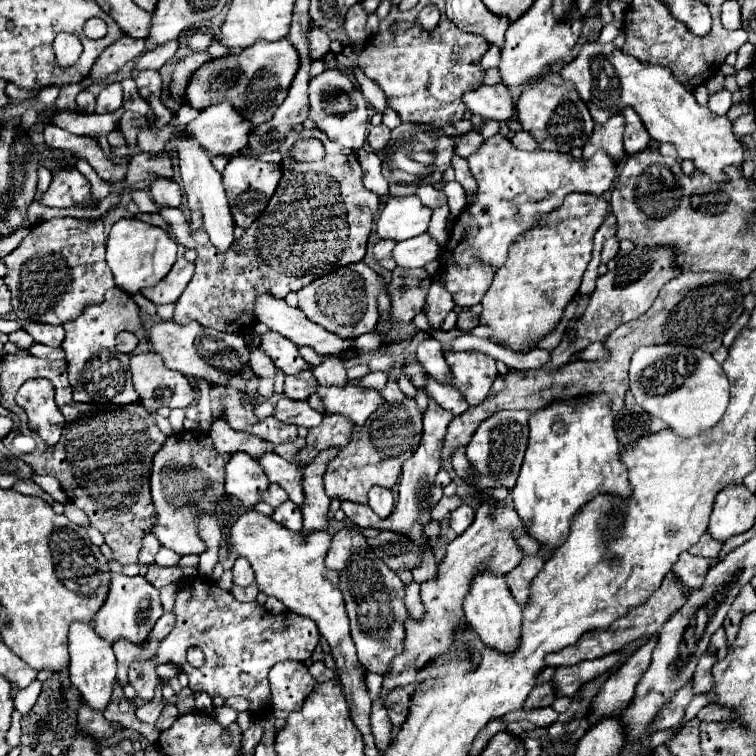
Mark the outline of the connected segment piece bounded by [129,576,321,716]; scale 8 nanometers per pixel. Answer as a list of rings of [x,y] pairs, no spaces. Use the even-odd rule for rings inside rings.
[[[191,578],[187,582],[179,584],[179,592],[177,592],[177,600],[175,600],[175,608],[173,608],[175,616],[177,616],[177,624],[173,628],[173,632],[159,644],[159,650],[155,654],[153,660],[147,662],[135,662],[129,668],[129,682],[131,686],[137,690],[137,696],[145,702],[149,702],[153,698],[153,690],[157,686],[157,672],[155,668],[159,664],[175,664],[177,668],[181,668],[187,676],[189,676],[189,688],[193,692],[207,692],[211,698],[213,696],[221,696],[221,698],[231,698],[231,696],[241,696],[249,700],[249,712],[253,716],[257,714],[265,714],[269,712],[269,704],[271,704],[271,688],[269,688],[269,670],[277,664],[277,662],[285,662],[285,660],[299,660],[305,662],[317,642],[319,642],[319,630],[317,624],[305,616],[297,616],[293,612],[285,612],[285,614],[271,614],[265,606],[257,604],[257,602],[237,602],[227,590],[219,588],[213,580],[209,578]],[[191,646],[197,646],[203,650],[205,654],[205,664],[201,668],[193,668],[185,654]]]

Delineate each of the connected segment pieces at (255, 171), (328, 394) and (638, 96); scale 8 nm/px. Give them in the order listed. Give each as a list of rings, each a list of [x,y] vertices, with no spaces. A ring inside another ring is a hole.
[[[235,156],[229,160],[229,164],[223,172],[223,186],[225,186],[231,214],[233,214],[237,226],[249,228],[255,222],[255,218],[263,212],[263,208],[267,208],[281,176],[283,176],[283,170],[279,164],[261,162],[261,160],[249,158],[249,156]]]
[[[347,384],[345,388],[323,388],[319,386],[317,392],[323,398],[325,412],[327,414],[341,414],[351,418],[357,426],[365,424],[365,420],[383,404],[383,396],[373,390],[373,388],[363,388],[363,386],[351,386]]]
[[[591,42],[561,68],[561,76],[575,84],[597,124],[603,124],[613,114],[633,106],[653,140],[671,142],[677,148],[679,158],[691,158],[697,170],[705,172],[711,180],[723,180],[725,166],[743,164],[743,146],[735,140],[729,118],[717,116],[705,106],[699,106],[693,92],[677,82],[673,72],[665,66],[643,64],[633,56],[623,54],[615,44]]]

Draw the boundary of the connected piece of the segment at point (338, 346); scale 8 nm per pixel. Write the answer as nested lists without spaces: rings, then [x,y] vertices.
[[[259,296],[255,302],[255,316],[293,344],[311,346],[321,356],[343,356],[345,348],[351,348],[351,340],[341,340],[341,336],[325,332],[325,328],[307,320],[299,308],[289,308],[285,300]]]

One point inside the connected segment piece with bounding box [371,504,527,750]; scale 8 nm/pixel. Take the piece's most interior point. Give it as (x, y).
(487, 545)

